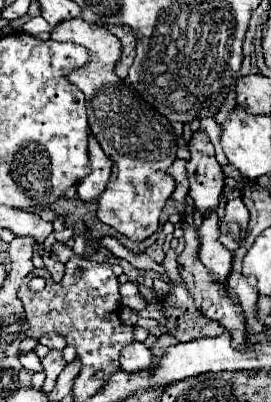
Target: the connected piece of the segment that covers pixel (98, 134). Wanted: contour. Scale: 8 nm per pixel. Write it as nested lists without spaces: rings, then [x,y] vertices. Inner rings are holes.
[[[74,17],[52,27],[50,39],[78,43],[90,53],[86,67],[70,71],[66,79],[86,95],[90,131],[112,161],[112,175],[98,203],[98,219],[132,241],[144,241],[156,233],[158,217],[176,187],[174,179],[166,173],[174,163],[178,149],[174,129],[164,115],[114,75],[114,63],[120,57],[122,45],[108,29]]]

